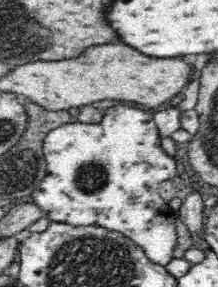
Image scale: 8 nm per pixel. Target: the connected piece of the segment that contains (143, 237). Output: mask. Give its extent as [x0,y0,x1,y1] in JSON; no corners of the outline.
[31,105,179,266]

